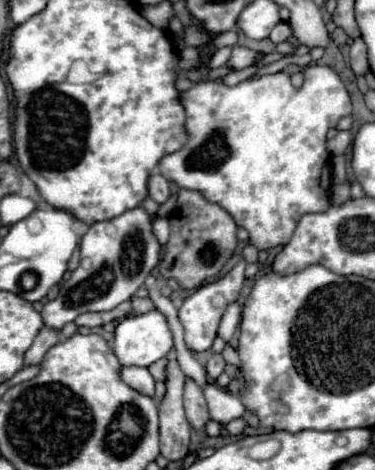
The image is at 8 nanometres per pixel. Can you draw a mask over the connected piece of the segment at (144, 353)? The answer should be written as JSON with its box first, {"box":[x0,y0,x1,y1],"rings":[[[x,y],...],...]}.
{"box":[116,312,172,366],"rings":[[[162,312],[126,316],[116,326],[116,348],[122,366],[150,366],[172,350],[172,332]]]}

